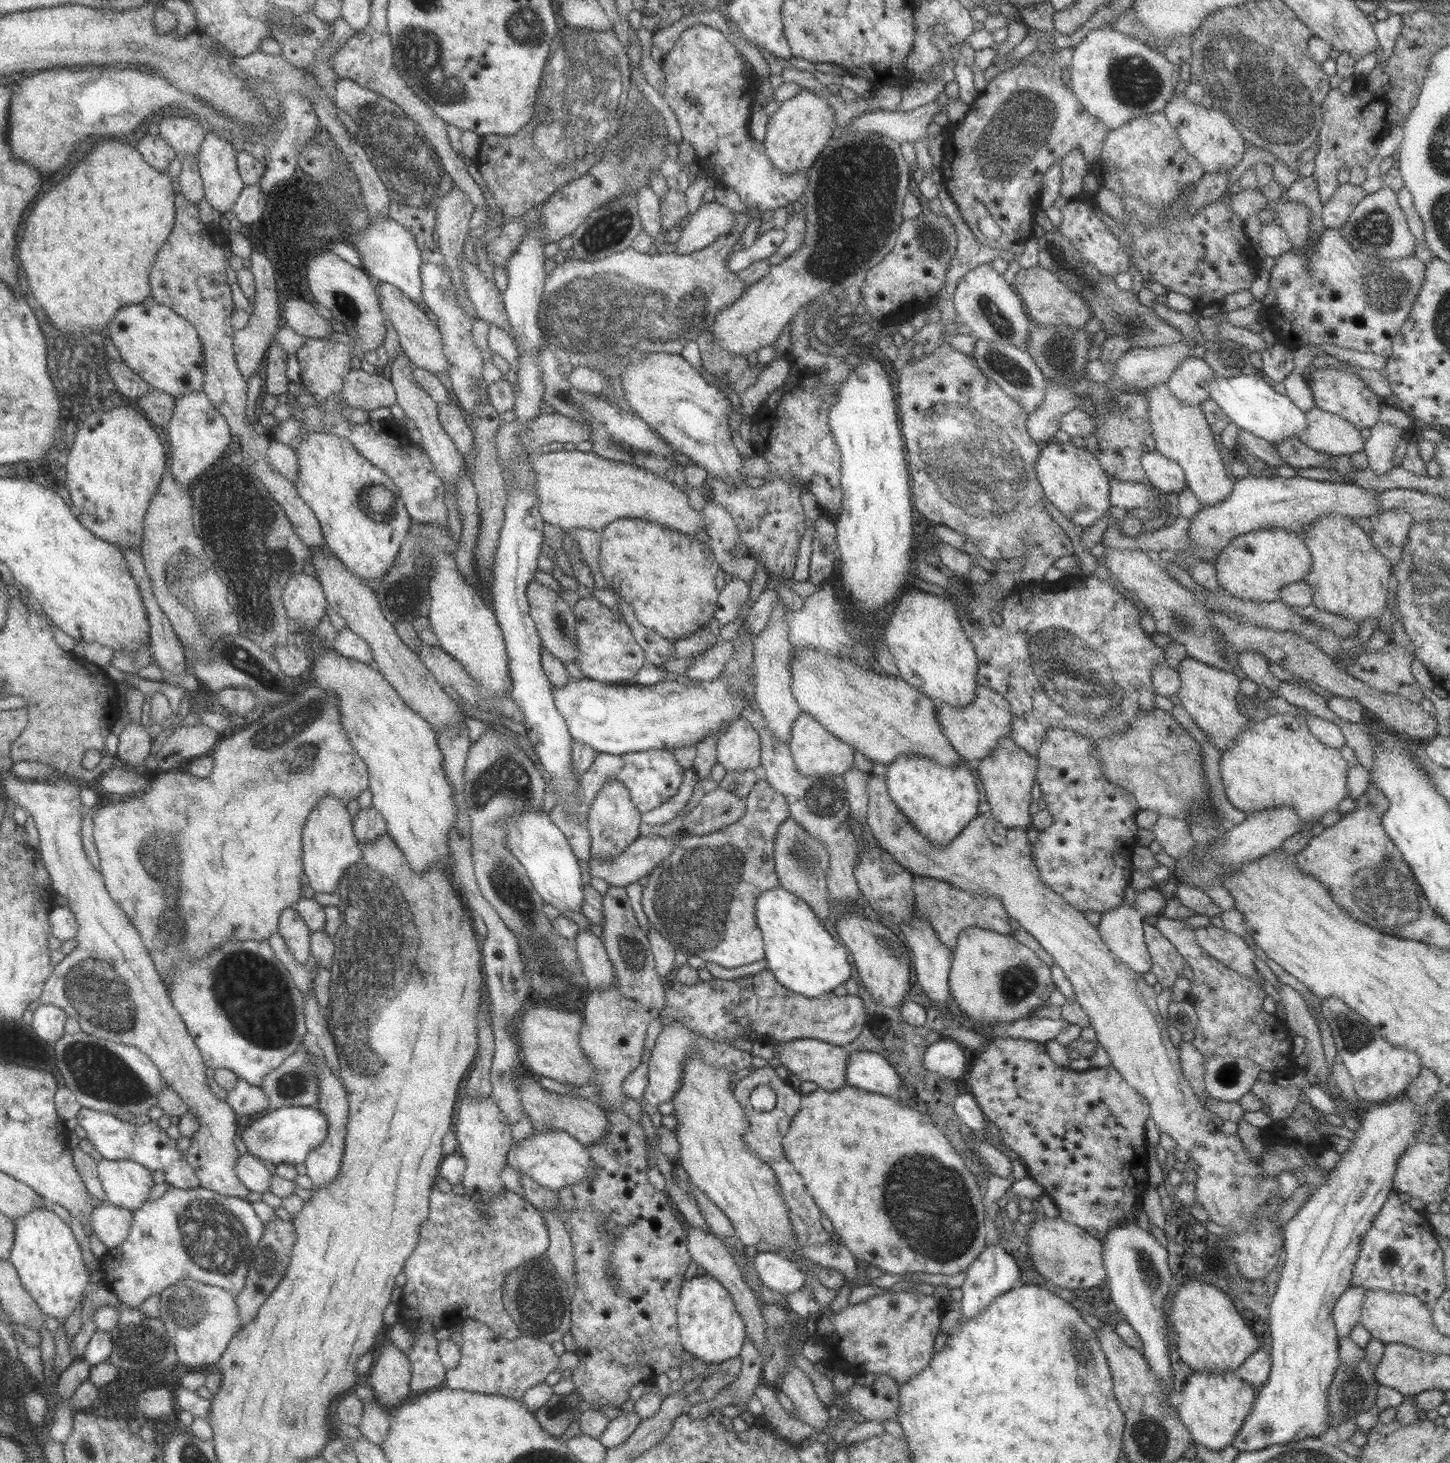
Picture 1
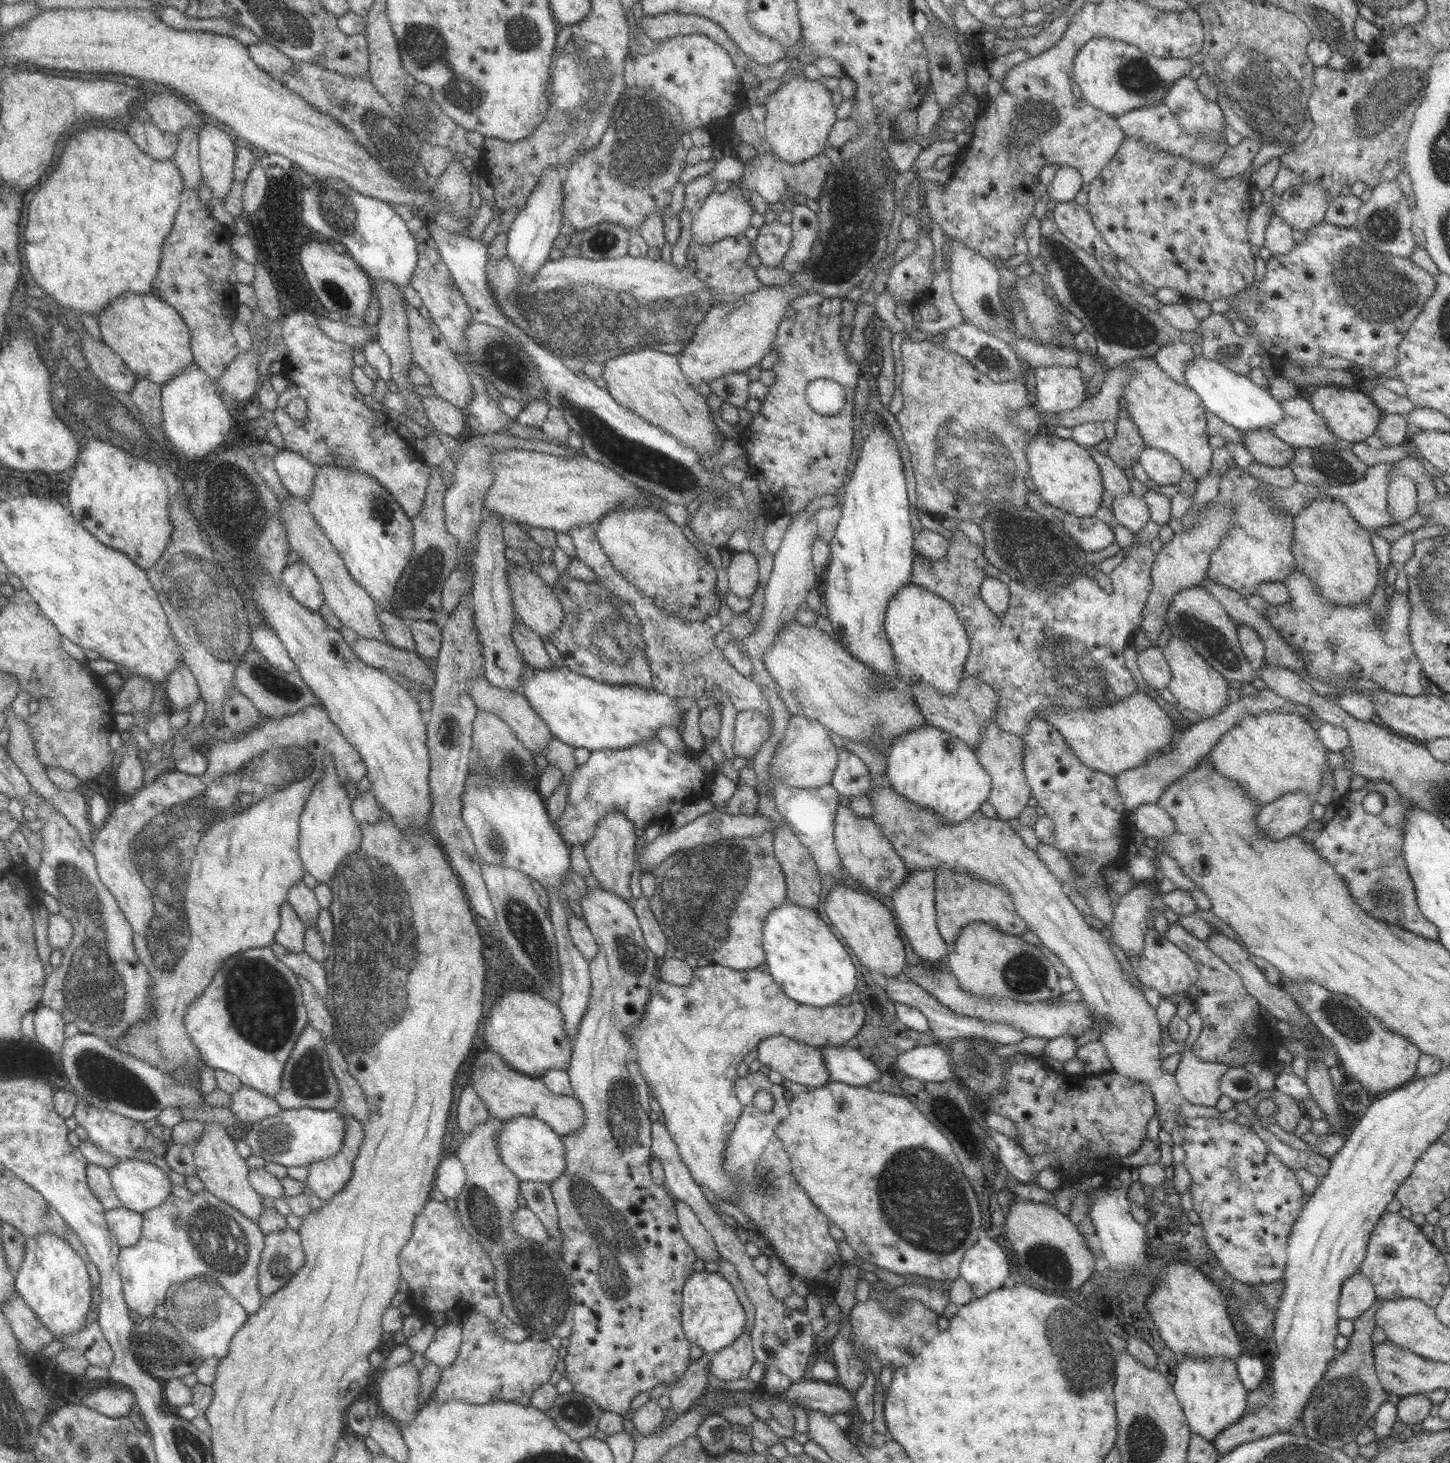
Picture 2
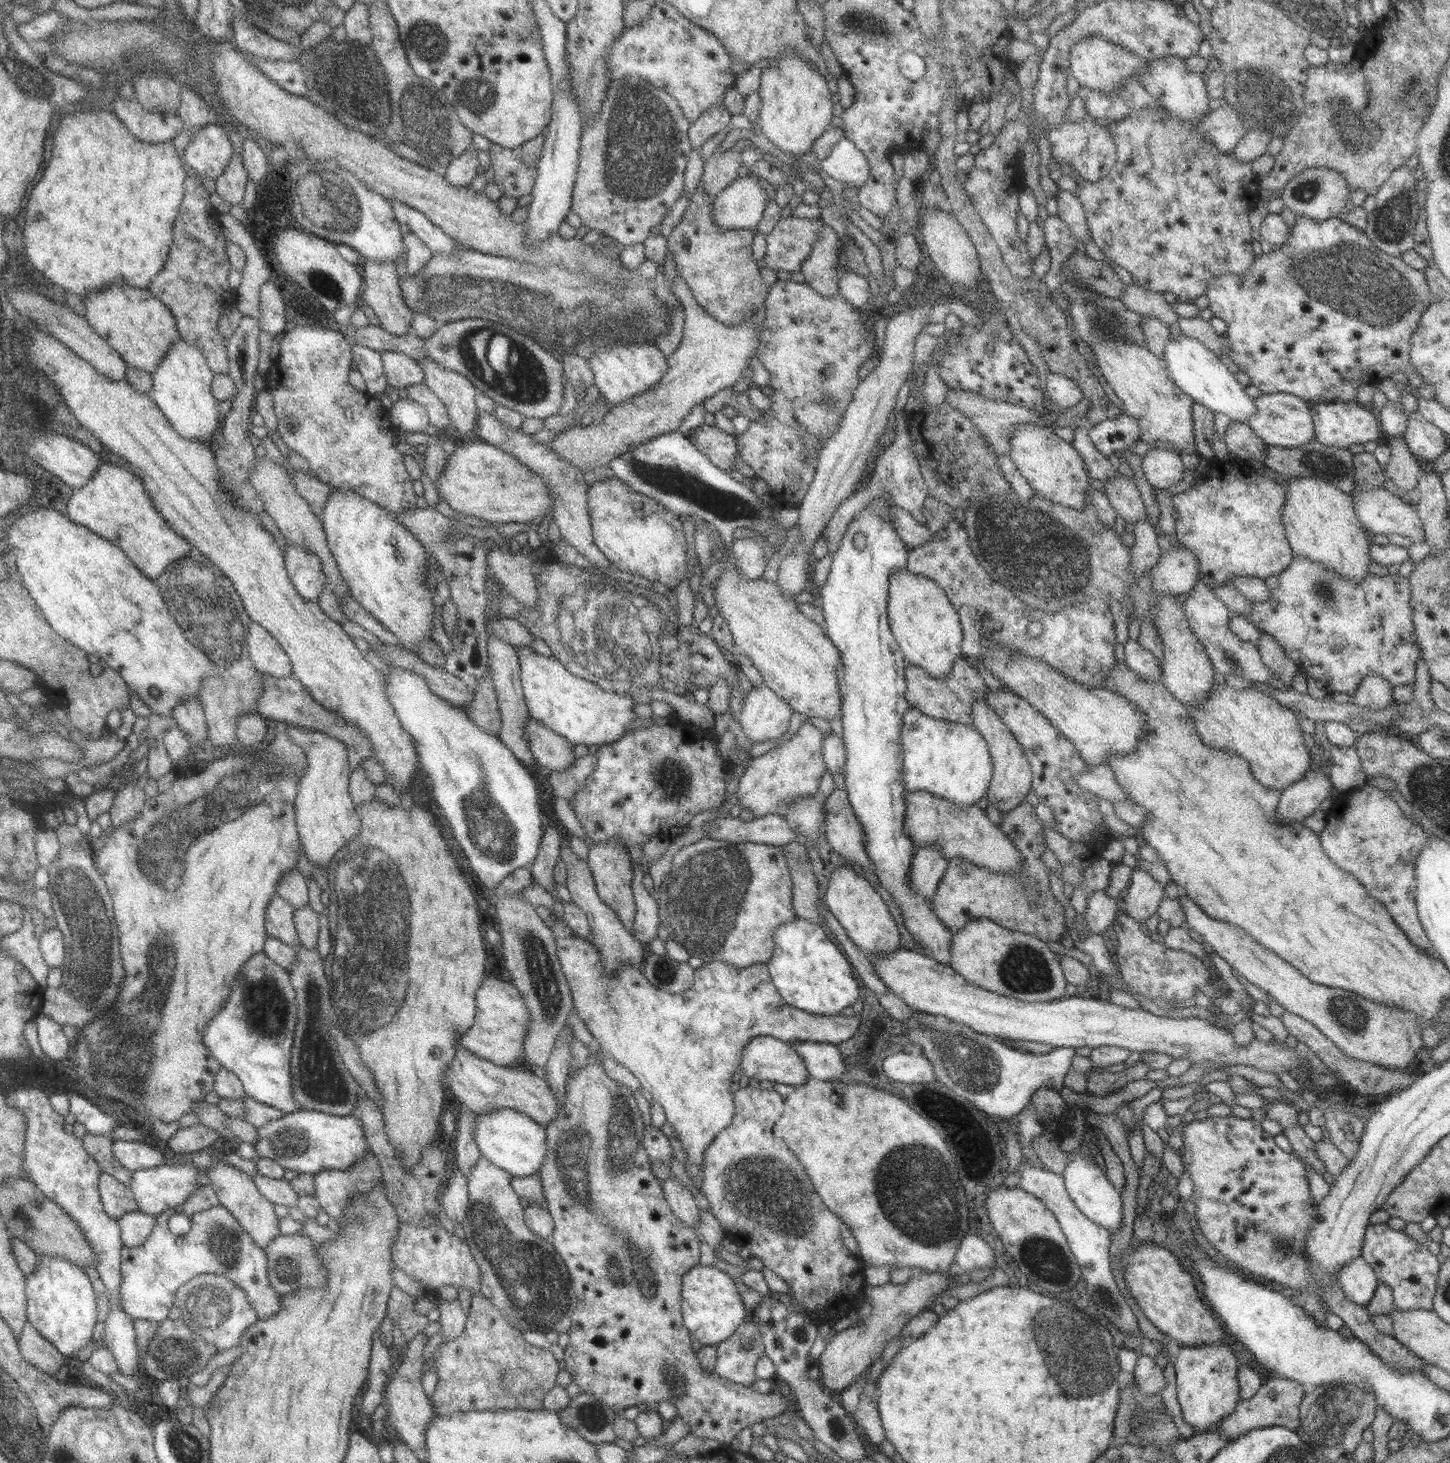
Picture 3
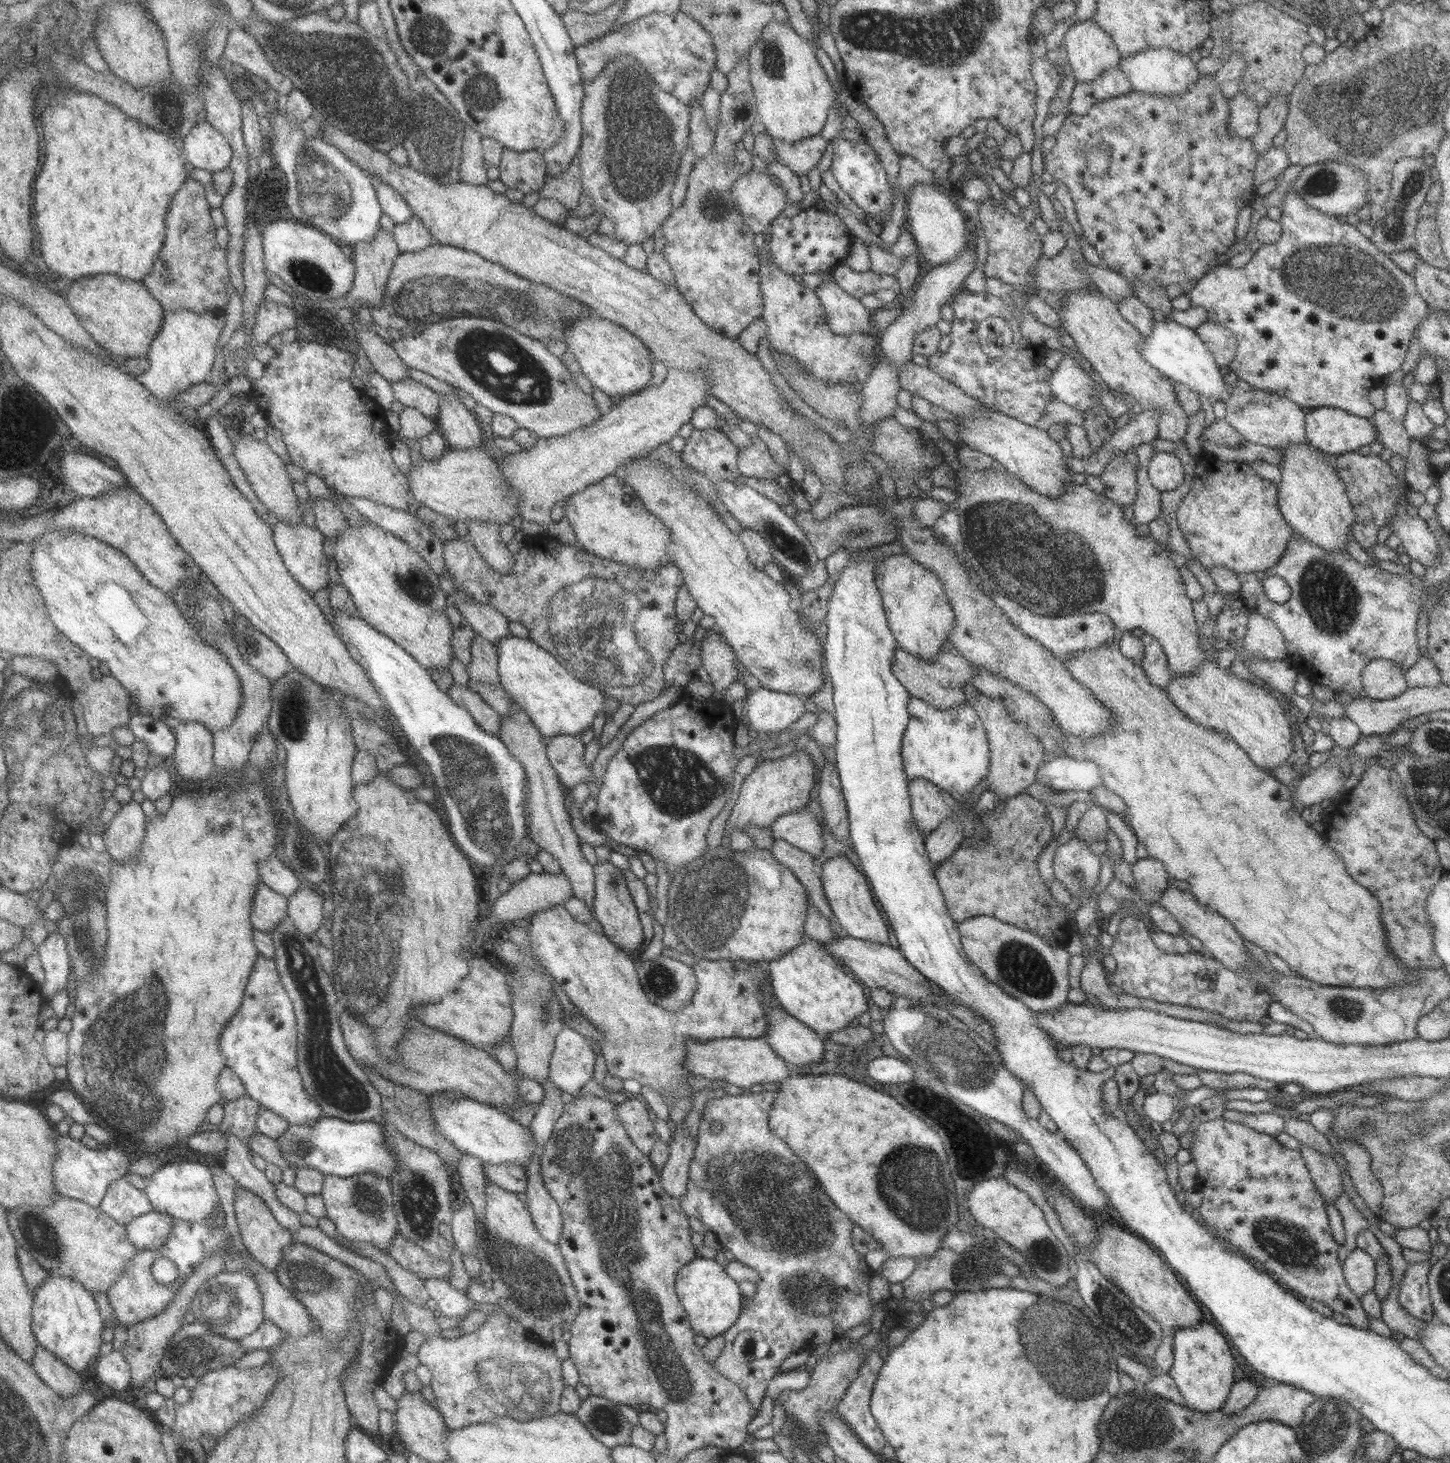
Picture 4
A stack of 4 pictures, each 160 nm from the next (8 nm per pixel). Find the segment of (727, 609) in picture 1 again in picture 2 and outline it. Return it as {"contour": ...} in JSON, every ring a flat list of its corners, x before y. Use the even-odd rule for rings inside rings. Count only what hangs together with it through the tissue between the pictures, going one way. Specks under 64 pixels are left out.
{"contour":[[736,551,729,557,727,577,729,590,750,600,758,586,758,563,750,551]]}

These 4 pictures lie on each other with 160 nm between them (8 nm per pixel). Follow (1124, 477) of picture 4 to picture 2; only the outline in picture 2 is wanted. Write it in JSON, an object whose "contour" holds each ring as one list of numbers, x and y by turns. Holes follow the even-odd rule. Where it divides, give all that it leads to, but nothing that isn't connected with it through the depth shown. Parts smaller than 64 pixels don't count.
{"contour":[[1132,491,1115,496,1111,508,1118,523,1133,533,1140,532,1151,521,1146,501,1136,497]]}

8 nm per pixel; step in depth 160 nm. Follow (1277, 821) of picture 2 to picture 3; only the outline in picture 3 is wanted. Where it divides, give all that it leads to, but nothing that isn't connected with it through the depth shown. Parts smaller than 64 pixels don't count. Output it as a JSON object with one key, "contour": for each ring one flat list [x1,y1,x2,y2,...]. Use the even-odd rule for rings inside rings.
{"contour":[[1315,768,1309,769,1302,780,1294,782,1280,794,1279,819,1302,822,1331,797,1332,786,1328,774]]}

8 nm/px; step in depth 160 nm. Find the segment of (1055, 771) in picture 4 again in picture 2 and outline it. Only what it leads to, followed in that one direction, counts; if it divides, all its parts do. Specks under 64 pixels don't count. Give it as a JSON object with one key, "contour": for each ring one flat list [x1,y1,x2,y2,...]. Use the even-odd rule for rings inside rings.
{"contour":[[1269,687,1263,689,1256,694,1241,696,1238,702,1230,703,1224,707,1220,713,1209,719,1199,719,1194,722,1189,728,1182,732,1177,743,1172,746,1169,751,1160,753,1156,757,1152,757,1144,765,1134,768,1134,770,1126,770,1121,774,1116,775,1116,789,1118,789,1118,795,1122,797,1124,801,1124,809,1129,811,1132,808,1138,808,1141,805,1148,805,1157,803,1162,796,1162,792,1176,780,1180,780,1182,775,1190,774,1194,768,1198,768,1200,761,1206,759,1212,748,1214,748,1218,739,1220,739,1234,724,1236,721,1254,715,1254,713,1261,712,1283,712,1283,713,1298,713,1302,717,1312,715,1314,712,1312,709,1304,706,1303,704,1295,703,1294,701,1285,699,1283,696,1276,694]]}

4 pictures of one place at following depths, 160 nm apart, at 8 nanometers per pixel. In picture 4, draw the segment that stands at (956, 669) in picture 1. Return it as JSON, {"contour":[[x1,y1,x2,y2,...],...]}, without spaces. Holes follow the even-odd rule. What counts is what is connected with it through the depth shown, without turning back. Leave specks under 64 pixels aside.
{"contour":[[905,552,892,554,875,568,875,580,882,595,887,621,898,646,911,655,933,661,949,639,955,614,945,584,935,572,916,562]]}

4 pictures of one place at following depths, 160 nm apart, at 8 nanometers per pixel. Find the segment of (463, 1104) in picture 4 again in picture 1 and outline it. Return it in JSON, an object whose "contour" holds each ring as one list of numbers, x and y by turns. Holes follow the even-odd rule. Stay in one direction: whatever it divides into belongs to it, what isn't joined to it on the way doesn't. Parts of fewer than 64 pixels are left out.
{"contour":[[550,1129,534,1133,518,1142,513,1142,507,1152,507,1164,516,1172,529,1176,540,1186,559,1191,564,1187,581,1183,593,1175,588,1145,570,1136,569,1132]]}

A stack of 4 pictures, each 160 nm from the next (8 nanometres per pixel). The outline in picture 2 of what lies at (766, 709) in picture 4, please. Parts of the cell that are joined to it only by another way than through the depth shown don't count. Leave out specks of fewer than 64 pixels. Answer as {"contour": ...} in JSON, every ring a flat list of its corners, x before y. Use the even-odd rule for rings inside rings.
{"contour":[[745,710,735,719,734,756,754,758,762,744,771,737,770,721,763,712]]}

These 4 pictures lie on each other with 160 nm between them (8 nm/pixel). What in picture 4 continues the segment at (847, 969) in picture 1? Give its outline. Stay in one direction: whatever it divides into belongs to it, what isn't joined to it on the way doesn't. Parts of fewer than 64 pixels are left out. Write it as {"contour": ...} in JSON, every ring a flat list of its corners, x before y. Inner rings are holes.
{"contour":[[805,936,802,944,784,956,765,963,765,965,768,967,768,974,772,980,771,986,777,1002,794,1018,824,1037,826,1034,842,1030,842,1028,856,1022,858,1016,862,1016,864,1012,868,1011,868,1000,866,1000,862,984,846,973,846,968,823,948,823,944,824,942,818,942]]}

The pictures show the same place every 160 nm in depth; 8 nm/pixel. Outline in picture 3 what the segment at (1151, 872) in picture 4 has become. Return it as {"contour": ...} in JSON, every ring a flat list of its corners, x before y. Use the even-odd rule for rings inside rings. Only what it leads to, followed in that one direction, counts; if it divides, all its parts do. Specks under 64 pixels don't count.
{"contour":[[1134,867,1125,898,1126,910,1123,914,1136,920,1136,924,1146,921,1157,912,1164,898,1165,885,1155,880,1152,874]]}

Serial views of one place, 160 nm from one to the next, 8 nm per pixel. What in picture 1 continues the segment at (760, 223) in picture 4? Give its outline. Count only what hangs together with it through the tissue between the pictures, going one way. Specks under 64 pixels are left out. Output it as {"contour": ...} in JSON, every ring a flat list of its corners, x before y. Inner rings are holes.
{"contour":[[701,202,698,210,688,217,680,238,676,241,676,253,703,252,720,236,728,234,735,223,735,212,720,202]]}

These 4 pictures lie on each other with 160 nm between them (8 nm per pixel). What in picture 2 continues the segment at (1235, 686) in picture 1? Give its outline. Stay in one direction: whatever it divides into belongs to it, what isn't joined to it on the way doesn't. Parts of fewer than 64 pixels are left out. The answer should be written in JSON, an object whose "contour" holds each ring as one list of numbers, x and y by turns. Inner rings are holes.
{"contour":[[1172,635,1163,649,1163,655,1168,661,1172,678,1168,688,1179,703,1180,708,1189,708,1195,718,1209,719,1226,707,1228,698,1228,683,1213,666,1190,643]]}

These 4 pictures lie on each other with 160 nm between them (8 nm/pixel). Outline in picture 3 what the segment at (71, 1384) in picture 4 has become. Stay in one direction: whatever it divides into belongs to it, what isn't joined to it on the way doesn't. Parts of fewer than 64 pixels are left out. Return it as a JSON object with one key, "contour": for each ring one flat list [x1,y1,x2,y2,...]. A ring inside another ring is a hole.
{"contour":[[31,1322,26,1325,24,1335,19,1341,25,1357,52,1376,58,1374,66,1364,68,1365,70,1358,64,1355,54,1343,48,1341,41,1330]]}

